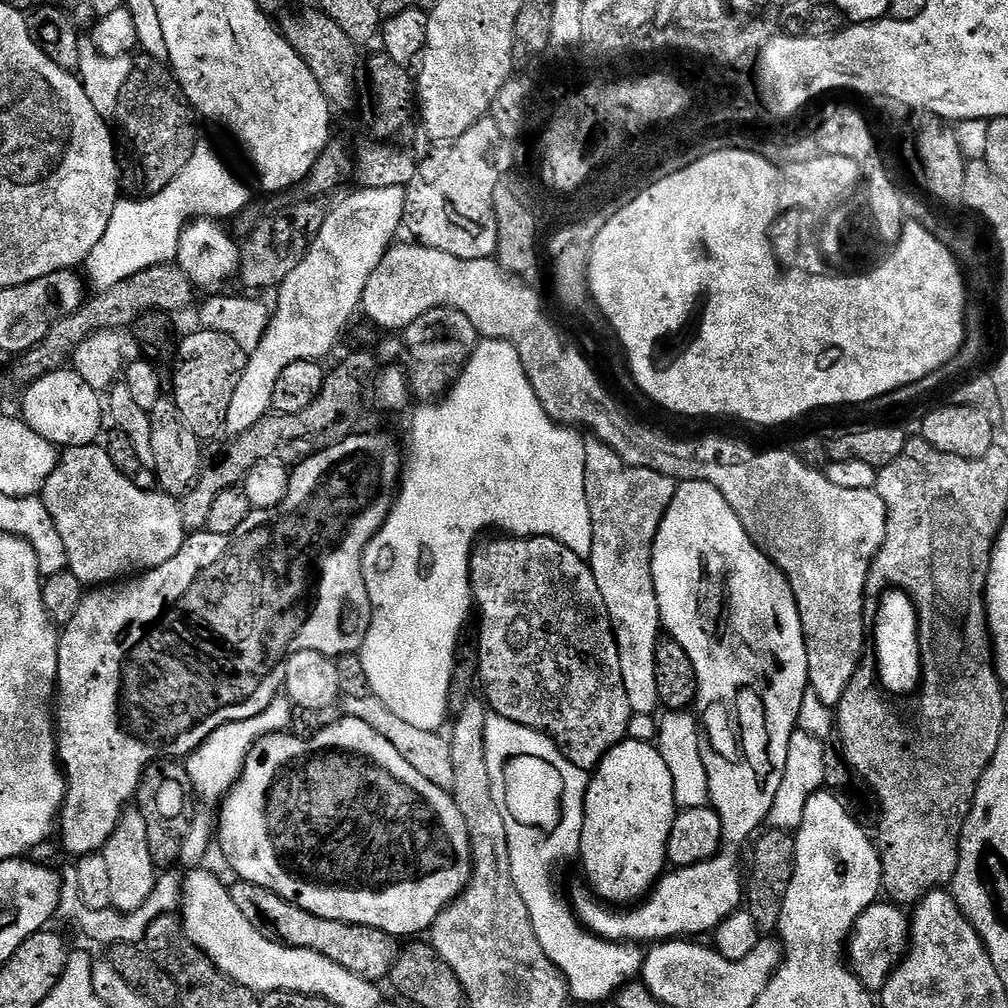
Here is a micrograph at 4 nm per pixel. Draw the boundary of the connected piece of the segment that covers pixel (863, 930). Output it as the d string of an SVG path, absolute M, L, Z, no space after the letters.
M877 902L871 904L865 912L856 920L856 927L850 933L850 967L856 973L856 977L864 983L865 988L873 994L883 993L884 983L898 965L905 959L910 948L910 920L905 909L891 902Z

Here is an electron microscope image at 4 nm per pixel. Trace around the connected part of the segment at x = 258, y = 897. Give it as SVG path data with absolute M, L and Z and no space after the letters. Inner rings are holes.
M245 880L236 882L236 885L233 883L230 891L234 906L242 910L243 916L250 921L250 926L254 926L254 930L258 930L258 934L291 948L305 948L322 954L330 958L330 962L338 962L338 966L367 980L380 982L383 976L385 979L400 957L402 948L396 945L399 944L397 937L377 928L318 918L310 914L310 910L302 910L302 906L294 906L294 902Z

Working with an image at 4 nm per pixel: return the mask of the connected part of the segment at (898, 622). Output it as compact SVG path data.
M888 590L880 600L880 609L876 612L876 668L880 671L879 683L883 691L893 697L904 696L912 691L915 693L921 687L920 613L916 611L916 604L907 592Z

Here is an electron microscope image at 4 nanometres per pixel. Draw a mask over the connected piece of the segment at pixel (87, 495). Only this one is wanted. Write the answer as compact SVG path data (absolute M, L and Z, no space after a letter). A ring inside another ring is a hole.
M99 443L63 449L56 472L46 482L42 499L46 510L50 510L50 518L54 518L58 534L62 534L68 558L67 571L75 574L85 586L124 582L165 565L181 552L188 537L181 503L158 490L144 491L134 486L134 482L114 466L107 447Z

